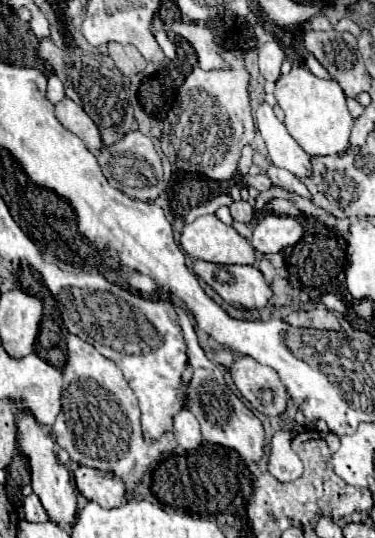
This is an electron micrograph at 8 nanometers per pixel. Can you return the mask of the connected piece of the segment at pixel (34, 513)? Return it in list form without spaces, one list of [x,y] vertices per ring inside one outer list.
[[[36,494],[26,496],[26,500],[24,500],[24,516],[26,516],[28,522],[46,522],[48,520],[48,514],[42,508],[40,498]]]

